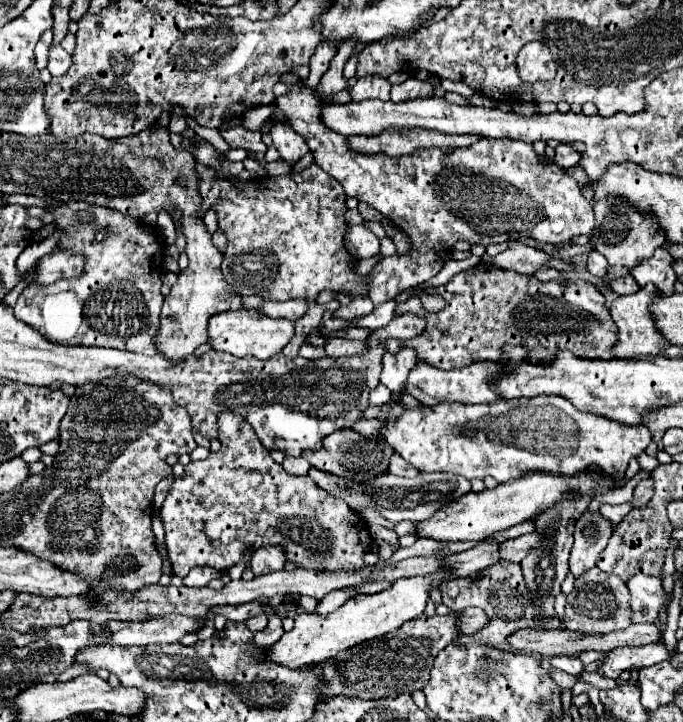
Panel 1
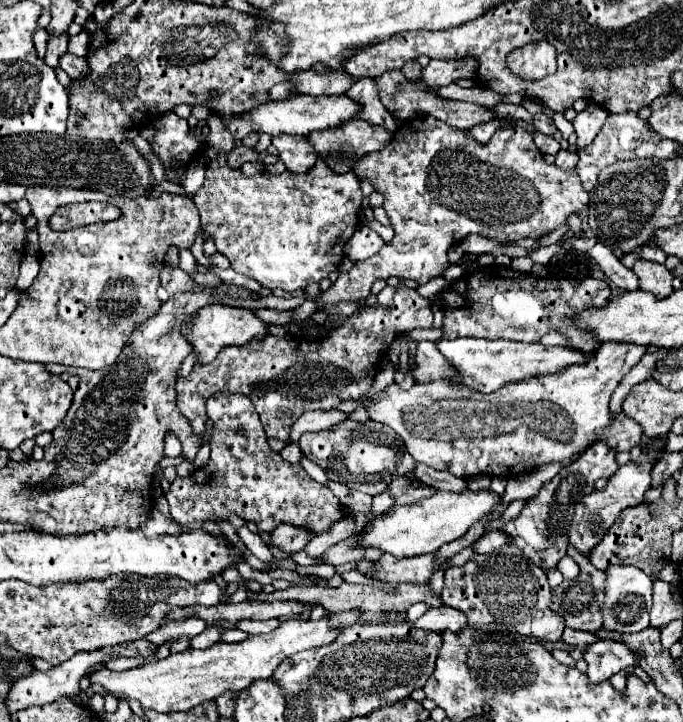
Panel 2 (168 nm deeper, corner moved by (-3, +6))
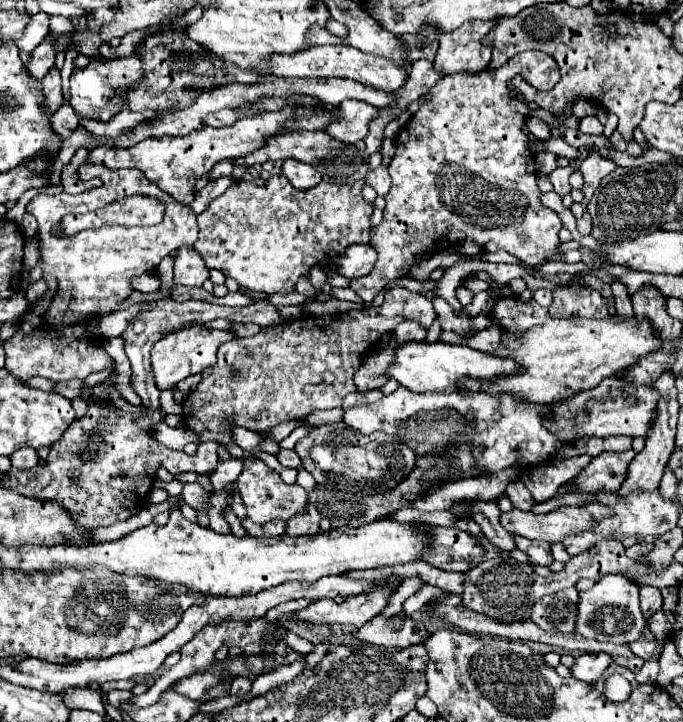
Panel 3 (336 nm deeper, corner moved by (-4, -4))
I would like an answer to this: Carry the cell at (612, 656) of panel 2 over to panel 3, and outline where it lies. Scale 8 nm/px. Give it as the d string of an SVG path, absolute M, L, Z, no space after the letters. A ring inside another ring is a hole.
M596 652L596 654L582 654L576 658L574 666L572 666L572 676L582 680L582 682L598 682L600 676L604 674L604 670L612 664L614 660L610 658L610 654L604 652Z

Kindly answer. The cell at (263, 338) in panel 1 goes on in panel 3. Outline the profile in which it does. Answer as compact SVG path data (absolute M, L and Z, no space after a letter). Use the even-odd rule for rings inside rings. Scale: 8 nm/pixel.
M194 324L190 328L182 328L176 332L170 332L166 338L154 344L152 350L152 370L156 376L156 386L160 390L176 386L180 380L184 380L190 374L202 374L206 368L216 364L216 350L220 344L236 340L236 336L228 330L210 330L204 324Z

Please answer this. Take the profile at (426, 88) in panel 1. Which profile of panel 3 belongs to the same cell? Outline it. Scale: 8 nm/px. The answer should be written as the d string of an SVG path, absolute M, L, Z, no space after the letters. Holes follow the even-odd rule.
M466 22L466 26L454 30L454 34L442 34L434 70L442 74L476 74L486 70L492 50L482 44L482 38L492 26L494 22Z

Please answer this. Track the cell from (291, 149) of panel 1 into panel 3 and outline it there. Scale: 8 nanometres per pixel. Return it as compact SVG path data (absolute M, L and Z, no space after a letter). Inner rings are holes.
M284 160L282 164L282 174L290 180L290 184L294 184L298 190L308 190L312 186L316 186L322 178L320 174L312 168L312 166L306 166L298 160Z

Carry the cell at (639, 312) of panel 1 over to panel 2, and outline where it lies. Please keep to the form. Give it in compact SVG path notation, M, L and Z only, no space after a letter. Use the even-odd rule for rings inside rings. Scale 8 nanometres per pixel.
M605 342L599 346L593 360L585 364L575 364L565 372L553 376L533 376L533 380L521 380L521 384L505 384L505 388L493 392L491 400L473 392L471 388L451 384L445 380L429 384L413 384L413 388L403 390L399 384L389 384L381 400L367 404L369 420L391 426L405 442L407 452L421 464L435 470L447 470L459 478L471 478L477 474L511 477L531 472L541 464L549 462L569 462L575 454L583 452L593 442L607 442L617 452L629 452L633 446L641 444L643 430L625 414L611 416L609 398L623 376L641 360L645 346L637 344L615 344Z

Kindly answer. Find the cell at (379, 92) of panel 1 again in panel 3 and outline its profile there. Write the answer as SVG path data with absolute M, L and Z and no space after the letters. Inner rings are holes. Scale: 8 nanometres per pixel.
M344 100L336 110L336 120L330 122L328 134L342 142L360 142L368 134L368 124L378 118L378 108L360 102L360 100Z

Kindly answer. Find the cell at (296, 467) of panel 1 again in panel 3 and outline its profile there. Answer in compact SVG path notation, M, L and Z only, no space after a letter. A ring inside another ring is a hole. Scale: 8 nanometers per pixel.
M280 450L276 454L276 458L280 460L280 464L284 468L300 468L300 462L298 462L298 454L294 450Z

